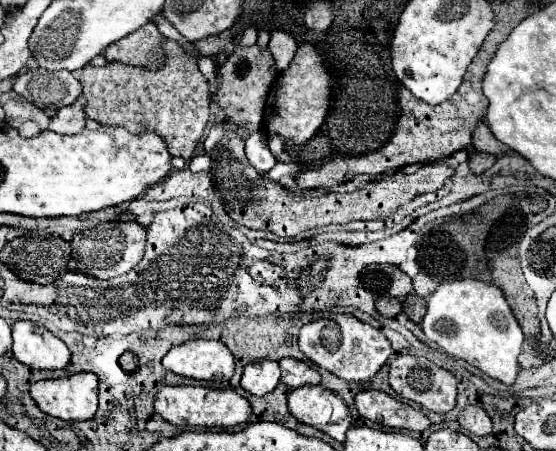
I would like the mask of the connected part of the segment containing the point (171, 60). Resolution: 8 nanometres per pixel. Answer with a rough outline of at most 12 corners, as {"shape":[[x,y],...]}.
{"shape":[[196,59],[86,65],[86,115],[154,131],[190,161],[210,117]]}

